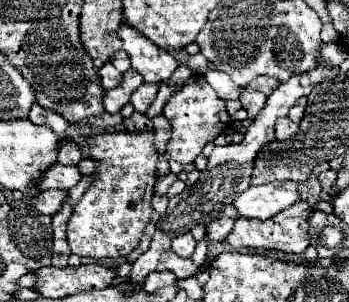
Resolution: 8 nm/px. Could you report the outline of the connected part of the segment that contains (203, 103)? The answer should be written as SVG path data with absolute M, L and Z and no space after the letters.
M193 74L181 90L177 90L165 104L163 116L171 124L171 140L167 144L167 156L179 164L193 162L205 148L207 142L215 140L231 124L231 116L225 110L225 102L215 94L215 90L205 82L203 76Z

